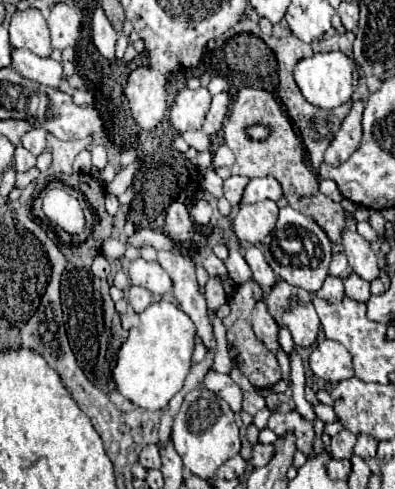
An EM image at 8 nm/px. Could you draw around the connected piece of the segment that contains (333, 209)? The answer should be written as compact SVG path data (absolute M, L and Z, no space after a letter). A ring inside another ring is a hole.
M242 88L232 106L232 114L226 120L224 138L226 138L228 148L236 156L236 162L230 168L232 174L246 176L246 178L258 178L264 174L274 176L280 182L288 204L294 210L314 218L322 226L322 230L328 234L332 244L340 244L340 232L346 226L344 208L340 204L332 202L330 198L326 198L324 194L320 194L316 176L304 164L304 146L302 146L300 138L296 136L292 122L286 118L286 112L282 112L274 94L270 94L266 90L258 90L258 88ZM252 124L266 126L270 130L270 136L260 142L250 140L246 136L246 128Z

